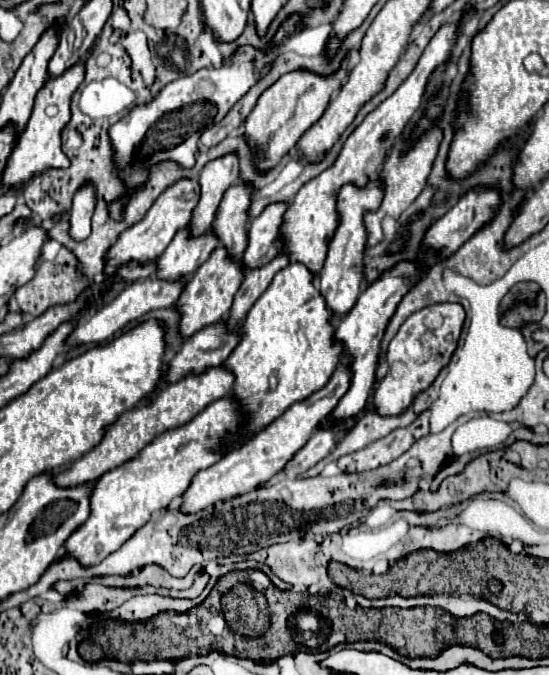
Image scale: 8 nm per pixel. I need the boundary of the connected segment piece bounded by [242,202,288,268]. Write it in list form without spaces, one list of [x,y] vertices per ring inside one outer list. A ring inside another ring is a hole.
[[[288,202],[268,204],[260,216],[250,222],[248,248],[242,256],[246,268],[268,264],[280,250],[276,250],[276,234],[280,234],[280,218],[284,218]]]

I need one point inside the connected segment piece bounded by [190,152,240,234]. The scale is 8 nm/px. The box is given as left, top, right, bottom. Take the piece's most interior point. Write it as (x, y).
(218, 174)

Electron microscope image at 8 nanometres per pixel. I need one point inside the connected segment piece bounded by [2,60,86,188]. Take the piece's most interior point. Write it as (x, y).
(38, 148)

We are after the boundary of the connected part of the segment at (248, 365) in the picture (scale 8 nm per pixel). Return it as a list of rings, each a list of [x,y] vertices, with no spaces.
[[[290,262],[280,270],[248,312],[240,328],[240,344],[224,360],[224,366],[236,376],[232,394],[242,402],[248,416],[246,436],[260,432],[294,402],[320,390],[340,364],[340,346],[332,342],[334,314],[316,282],[316,274],[300,262]]]

